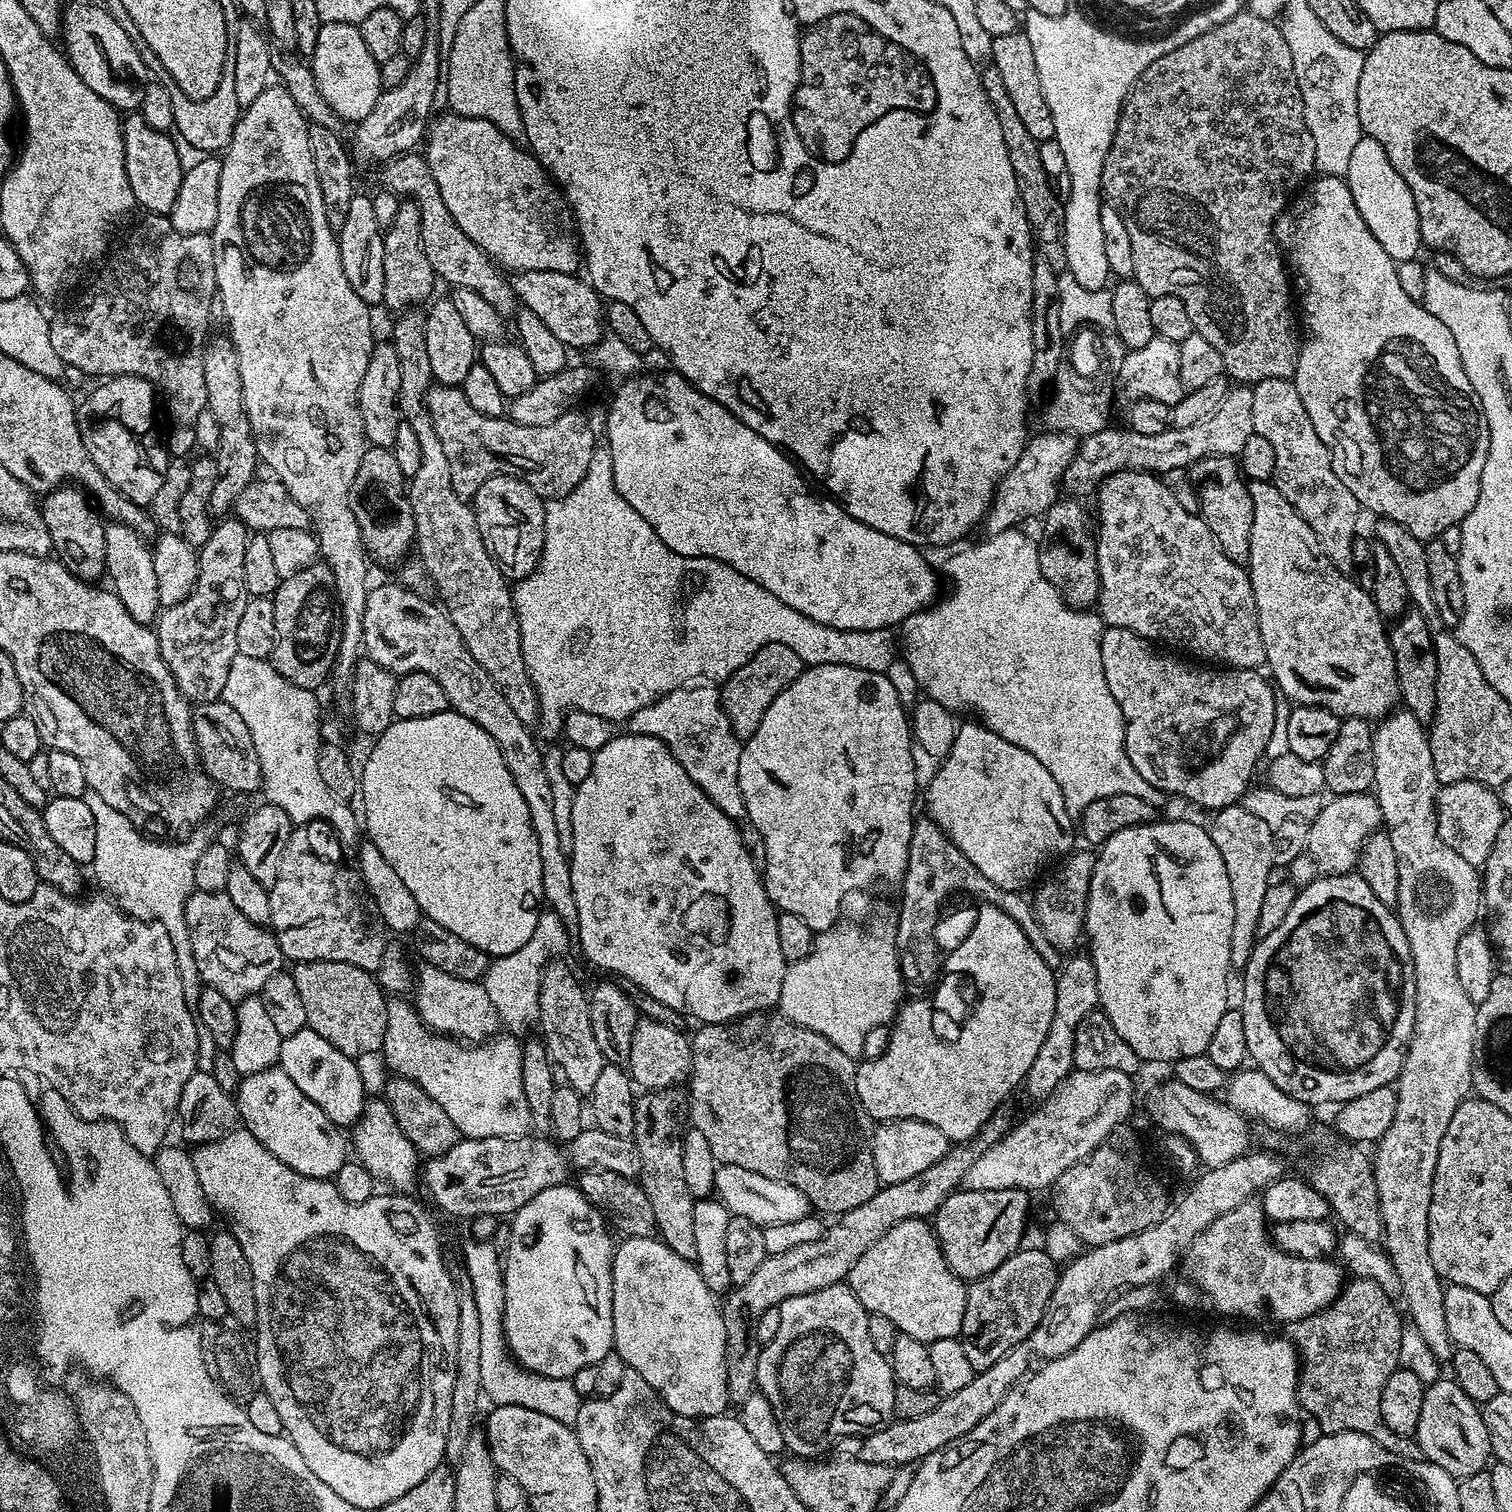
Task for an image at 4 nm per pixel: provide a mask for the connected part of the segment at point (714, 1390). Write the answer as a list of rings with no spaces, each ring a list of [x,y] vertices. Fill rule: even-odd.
[[[655,1235],[621,1239],[612,1254],[612,1317],[614,1351],[631,1371],[642,1374],[650,1382],[674,1414],[703,1418],[723,1416],[729,1411],[724,1313],[693,1261],[674,1254]]]

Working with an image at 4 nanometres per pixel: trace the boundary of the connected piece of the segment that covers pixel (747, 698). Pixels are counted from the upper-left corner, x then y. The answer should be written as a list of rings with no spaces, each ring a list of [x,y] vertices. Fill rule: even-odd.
[[[770,642],[723,681],[720,701],[734,734],[741,742],[749,740],[754,730],[758,730],[758,722],[762,722],[762,714],[766,714],[770,702],[774,702],[776,695],[790,682],[794,682],[794,678],[798,678],[805,667],[802,658],[798,658],[790,646],[782,646],[782,642]]]

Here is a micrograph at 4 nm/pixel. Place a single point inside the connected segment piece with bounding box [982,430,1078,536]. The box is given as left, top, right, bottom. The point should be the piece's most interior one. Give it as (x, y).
(1034, 483)

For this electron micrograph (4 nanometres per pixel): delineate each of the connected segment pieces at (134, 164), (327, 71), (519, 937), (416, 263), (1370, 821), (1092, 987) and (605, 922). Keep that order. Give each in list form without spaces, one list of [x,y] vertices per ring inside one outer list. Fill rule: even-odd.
[[[128,114],[123,117],[124,129],[124,161],[126,162],[126,178],[130,182],[130,190],[134,194],[137,205],[148,214],[168,214],[178,198],[178,190],[182,186],[185,161],[180,161],[180,152],[176,149],[177,141],[167,132],[154,130],[139,114]]]
[[[344,22],[321,23],[318,43],[314,45],[314,54],[310,57],[310,67],[322,98],[326,98],[330,110],[334,110],[341,121],[359,122],[366,118],[366,114],[370,114],[370,110],[374,110],[374,102],[382,91],[380,65],[370,50],[366,50],[366,42],[362,42],[357,25]]]
[[[449,710],[447,712],[439,712],[438,714],[430,714],[430,718],[393,719],[392,725],[381,736],[375,737],[373,744],[376,745],[369,750],[368,757],[364,760],[364,769],[361,767],[358,772],[358,796],[359,799],[364,799],[362,824],[366,829],[367,839],[374,846],[378,846],[378,850],[382,850],[382,858],[386,858],[386,862],[390,862],[392,869],[398,873],[398,878],[402,878],[402,883],[406,886],[406,890],[410,890],[410,894],[414,894],[414,902],[418,902],[421,913],[427,919],[438,922],[438,926],[446,926],[446,930],[450,930],[450,934],[458,934],[458,938],[462,938],[462,942],[470,942],[470,946],[478,946],[478,950],[482,950],[490,958],[514,954],[514,950],[519,950],[520,947],[526,946],[526,942],[530,942],[530,934],[534,934],[534,930],[538,926],[538,918],[544,904],[542,858],[538,858],[538,838],[534,838],[534,830],[530,826],[530,810],[526,810],[526,801],[522,799],[522,793],[519,792],[518,786],[514,786],[514,778],[510,778],[510,770],[506,770],[506,762],[502,762],[502,750],[498,750],[494,738],[490,738],[490,734],[486,734],[486,730],[482,730],[482,726],[470,722],[470,718]]]
[[[408,198],[400,203],[394,222],[383,229],[383,234],[382,274],[386,278],[383,307],[393,308],[393,313],[399,314],[409,306],[420,306],[438,284],[436,272],[430,262],[426,262],[426,250],[422,250],[422,214],[415,199]]]
[[[1359,792],[1345,796],[1333,795],[1331,799],[1309,823],[1306,846],[1290,866],[1291,883],[1297,886],[1309,884],[1323,876],[1353,871],[1360,859],[1360,847],[1364,845],[1365,838],[1381,827],[1380,803],[1375,795]]]
[[[1072,954],[1061,963],[1056,972],[1056,993],[1054,994],[1054,1018],[1050,1022],[1050,1031],[1038,1050],[1038,1058],[1034,1058],[1034,1066],[1030,1066],[1028,1077],[1022,1085],[1036,1102],[1047,1100],[1049,1094],[1074,1070],[1074,1034],[1086,1014],[1097,1011],[1098,976],[1094,970],[1092,957],[1087,954]]]
[[[625,731],[624,736],[613,734],[610,742],[593,752],[594,766],[590,766],[590,775],[581,784],[575,785],[576,793],[570,810],[572,843],[570,845],[570,882],[574,886],[574,902],[578,906],[578,930],[575,939],[580,939],[580,948],[584,956],[596,968],[605,968],[613,972],[621,981],[629,980],[629,985],[658,998],[666,1006],[678,1010],[686,1018],[692,1016],[700,1024],[727,1024],[740,1016],[749,1016],[751,1012],[766,1012],[775,1009],[780,1003],[782,978],[786,961],[782,946],[778,943],[778,909],[764,889],[764,877],[757,861],[746,850],[742,842],[740,824],[730,819],[696,785],[694,778],[686,774],[682,762],[670,754],[662,741],[653,736]]]

